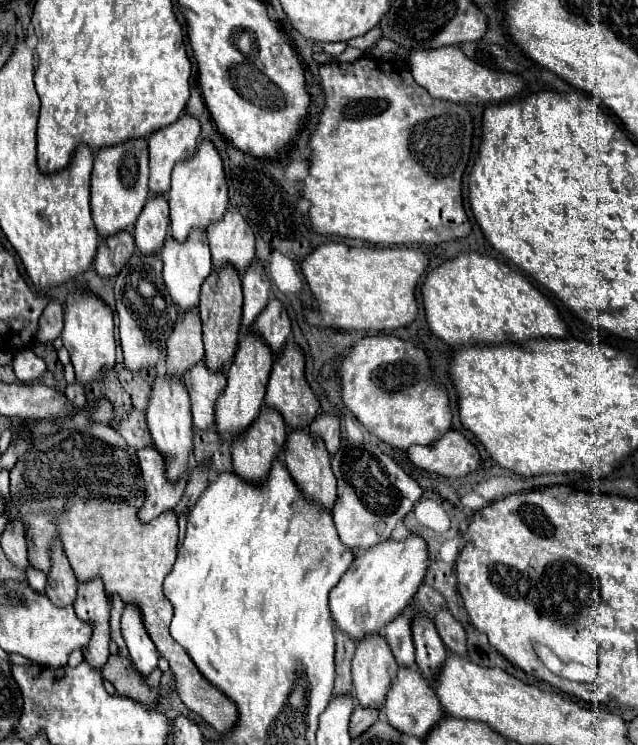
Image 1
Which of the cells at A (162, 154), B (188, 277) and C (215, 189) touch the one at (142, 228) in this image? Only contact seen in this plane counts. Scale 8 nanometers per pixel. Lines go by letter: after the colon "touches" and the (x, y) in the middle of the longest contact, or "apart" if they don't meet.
A: touches (157, 195)
B: touches (163, 245)
C: touches (169, 215)

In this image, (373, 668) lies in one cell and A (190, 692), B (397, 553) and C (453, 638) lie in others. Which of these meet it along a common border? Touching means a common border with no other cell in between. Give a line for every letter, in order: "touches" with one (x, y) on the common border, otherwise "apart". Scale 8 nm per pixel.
A: apart
B: touches (367, 637)
C: apart

